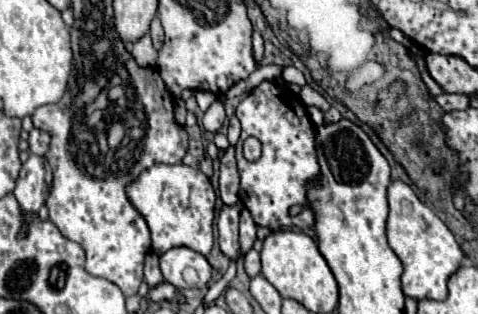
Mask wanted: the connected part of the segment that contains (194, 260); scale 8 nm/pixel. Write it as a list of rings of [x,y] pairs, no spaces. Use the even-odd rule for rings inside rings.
[[[171,248],[169,252],[165,252],[161,256],[161,272],[163,278],[167,282],[171,282],[177,288],[187,288],[185,280],[183,280],[183,270],[185,268],[193,268],[199,276],[197,288],[205,288],[207,282],[211,280],[211,264],[207,262],[207,258],[191,248]]]

